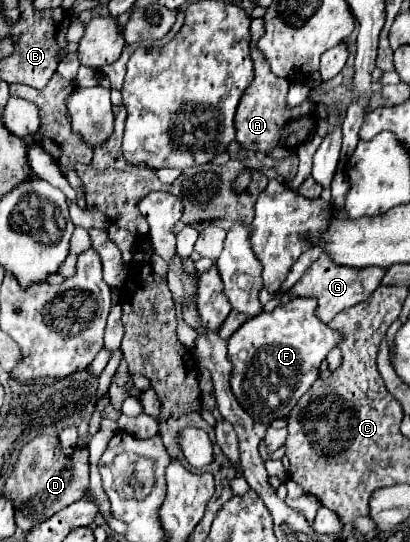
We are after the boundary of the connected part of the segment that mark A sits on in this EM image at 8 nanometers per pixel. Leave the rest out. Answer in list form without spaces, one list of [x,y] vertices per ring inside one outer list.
[[[262,18],[252,20],[250,32],[252,32],[250,52],[252,52],[252,60],[254,60],[254,80],[250,82],[246,92],[242,94],[238,110],[236,110],[236,118],[234,118],[234,122],[236,122],[236,140],[244,148],[252,148],[256,152],[270,154],[280,144],[280,130],[284,130],[284,122],[294,122],[294,118],[302,118],[302,116],[310,114],[312,104],[304,102],[296,108],[288,106],[288,102],[286,102],[288,80],[276,78],[276,74],[272,74],[272,70],[268,70],[268,62],[264,62],[264,54],[260,54],[260,50],[256,50],[256,46],[254,46],[260,40],[260,34],[264,34]]]

